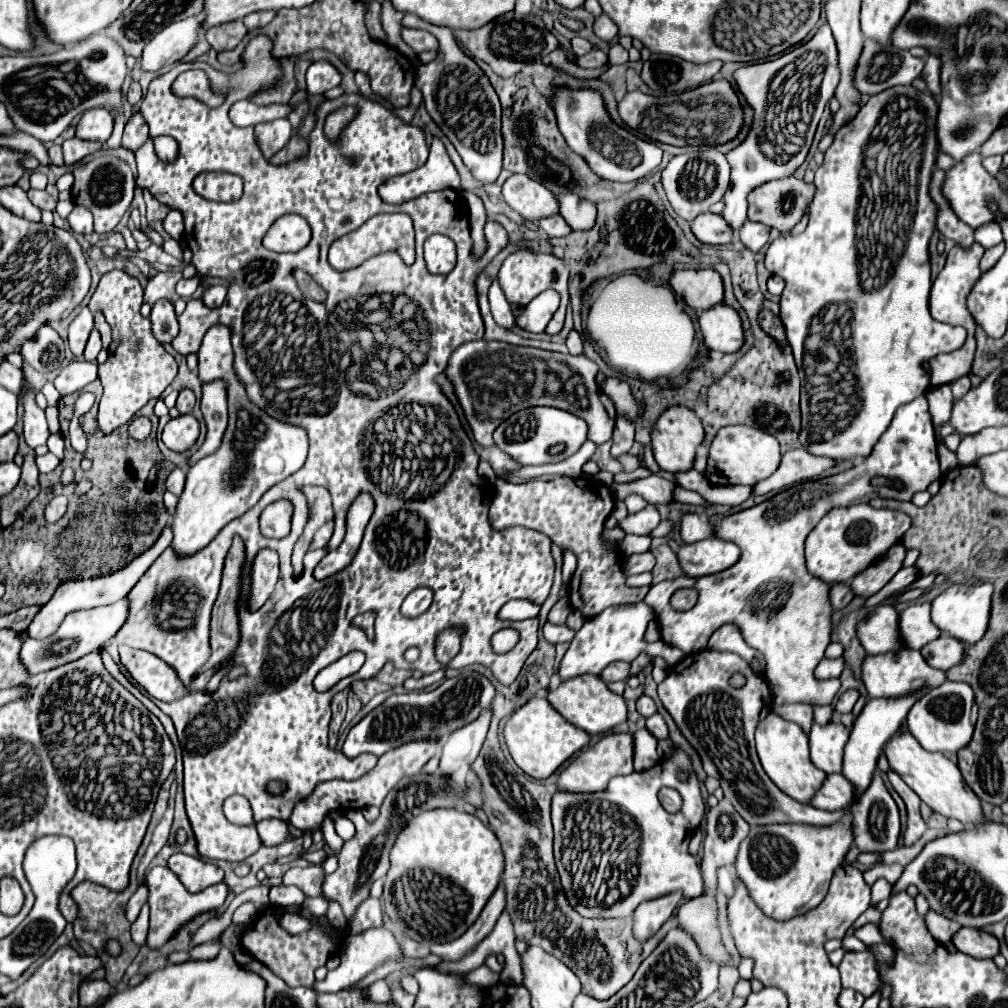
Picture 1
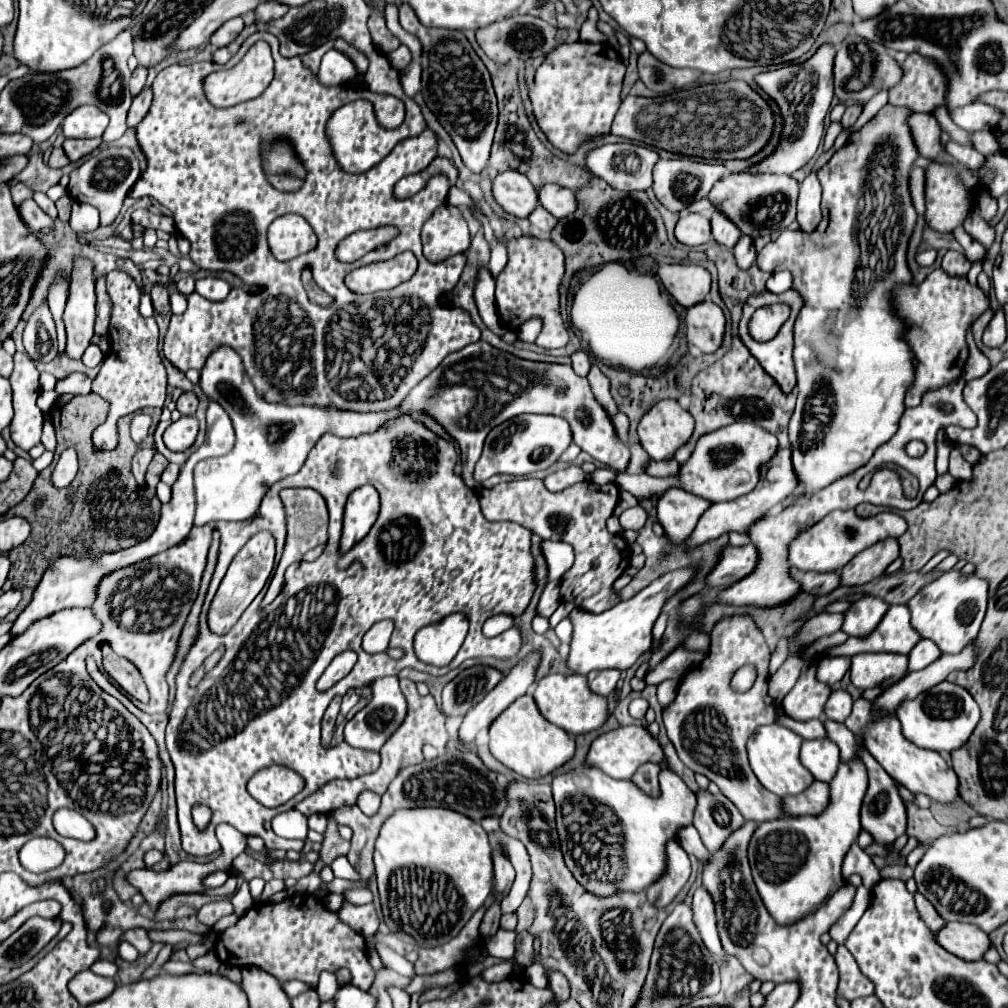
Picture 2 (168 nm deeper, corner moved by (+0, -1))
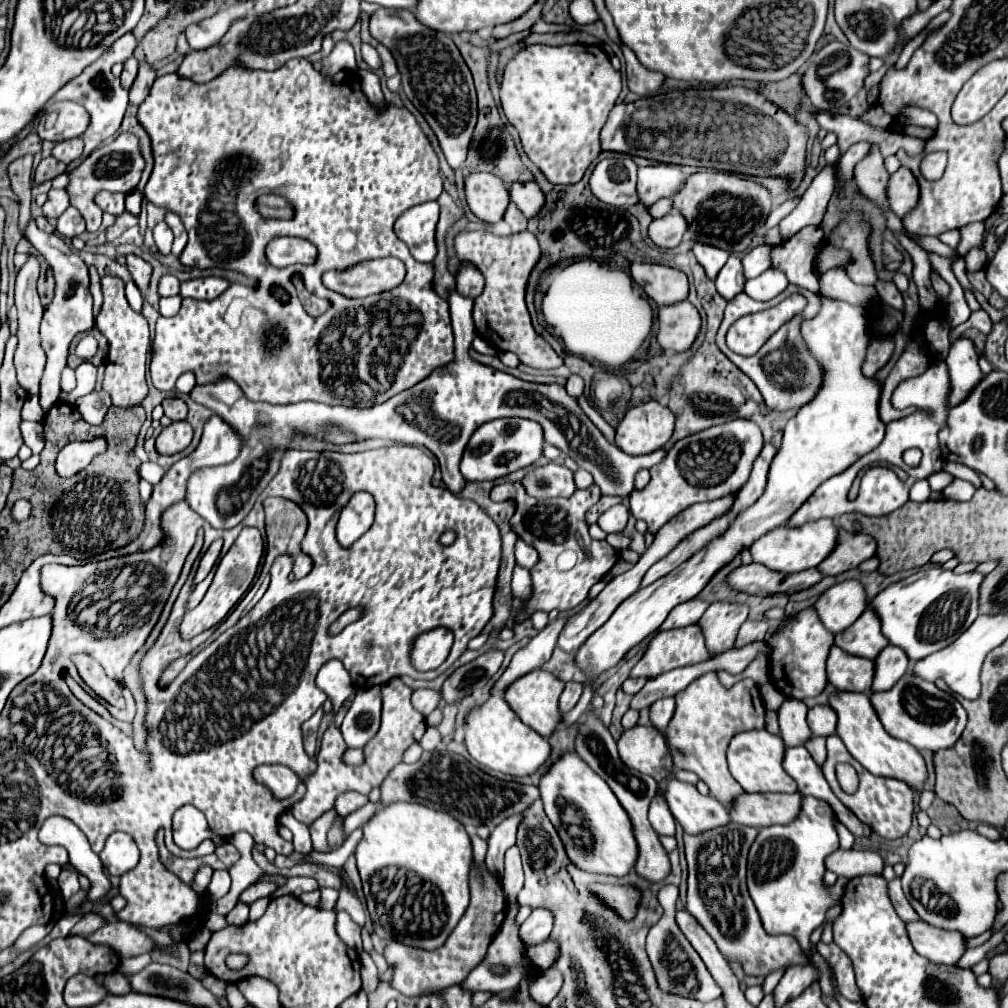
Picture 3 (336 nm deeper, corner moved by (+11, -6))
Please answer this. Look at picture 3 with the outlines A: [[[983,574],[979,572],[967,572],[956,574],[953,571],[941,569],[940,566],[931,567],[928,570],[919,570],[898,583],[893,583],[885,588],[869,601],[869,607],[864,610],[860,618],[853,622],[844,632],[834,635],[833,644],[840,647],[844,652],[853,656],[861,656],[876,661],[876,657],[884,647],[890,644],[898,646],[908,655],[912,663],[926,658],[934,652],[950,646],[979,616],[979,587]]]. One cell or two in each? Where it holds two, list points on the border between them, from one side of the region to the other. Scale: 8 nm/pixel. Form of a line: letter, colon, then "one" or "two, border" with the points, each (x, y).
A: two, border (869, 607), (874, 610), (879, 618), (881, 633), (890, 643)

